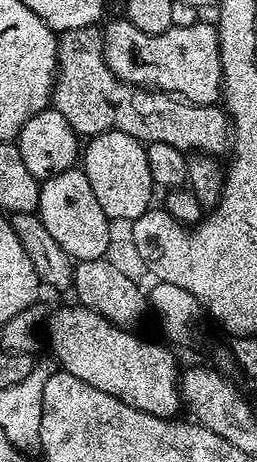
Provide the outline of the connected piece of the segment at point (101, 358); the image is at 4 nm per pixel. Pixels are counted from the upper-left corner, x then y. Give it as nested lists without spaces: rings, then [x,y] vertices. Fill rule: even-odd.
[[[78,303],[63,305],[45,321],[45,341],[55,352],[54,360],[59,360],[58,368],[69,375],[77,375],[81,383],[137,407],[149,415],[168,419],[180,412],[179,375],[180,366],[175,366],[175,357],[166,349],[166,344],[146,341],[135,331],[122,325],[115,325],[109,319],[97,315],[97,311],[86,309]]]

